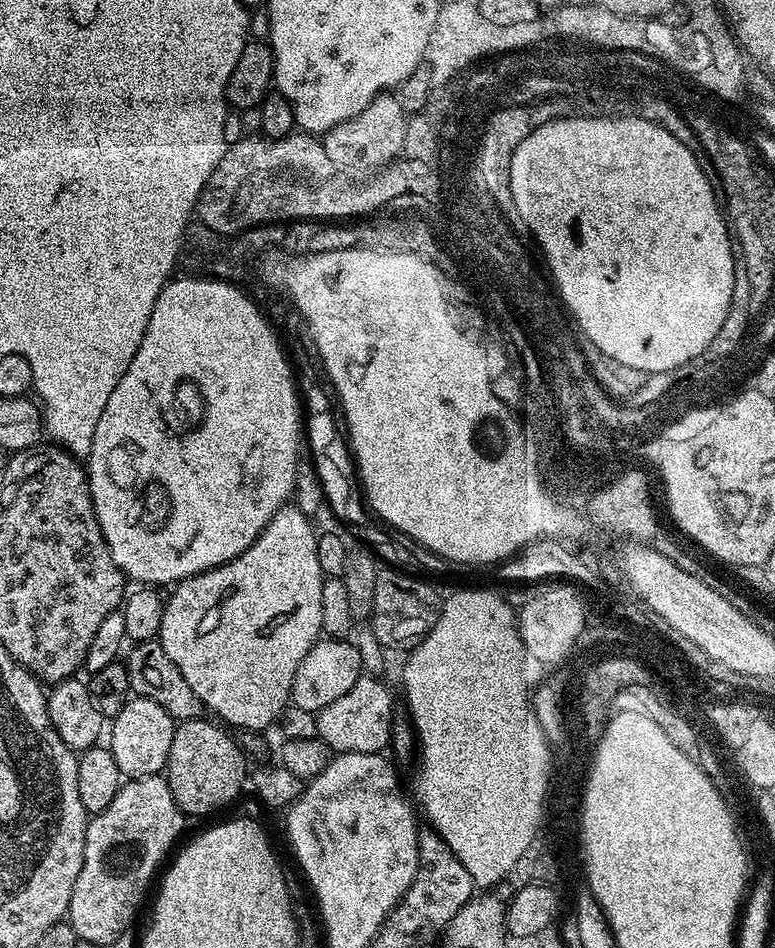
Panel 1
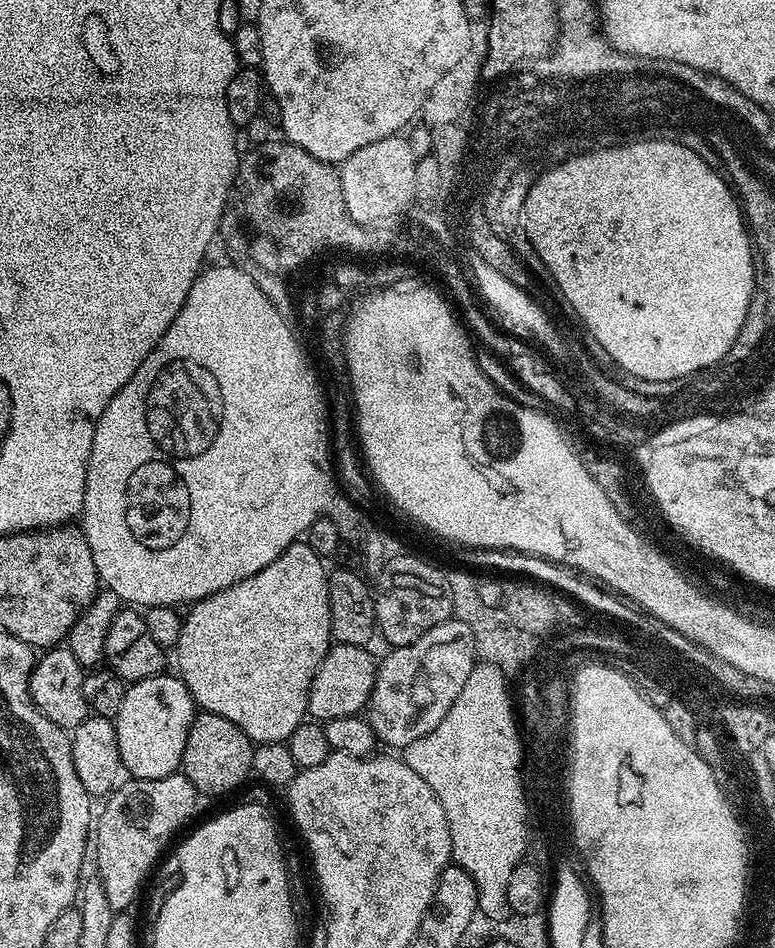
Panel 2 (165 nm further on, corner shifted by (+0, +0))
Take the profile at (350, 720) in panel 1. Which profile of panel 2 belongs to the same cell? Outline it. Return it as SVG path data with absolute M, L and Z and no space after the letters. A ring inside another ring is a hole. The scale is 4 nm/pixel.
M452 620L443 627L436 628L436 631L426 630L426 633L428 636L422 634L418 642L410 642L401 648L392 648L379 661L374 690L368 699L366 719L381 745L389 744L392 748L403 750L418 742L418 738L430 734L431 727L444 715L452 696L459 692L460 684L463 684L465 676L468 675L472 659L472 636L468 628L457 620Z

